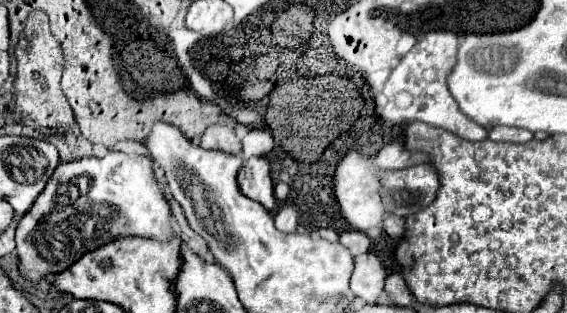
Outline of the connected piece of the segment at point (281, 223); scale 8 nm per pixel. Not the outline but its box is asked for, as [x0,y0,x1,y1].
[276,206,298,232]

